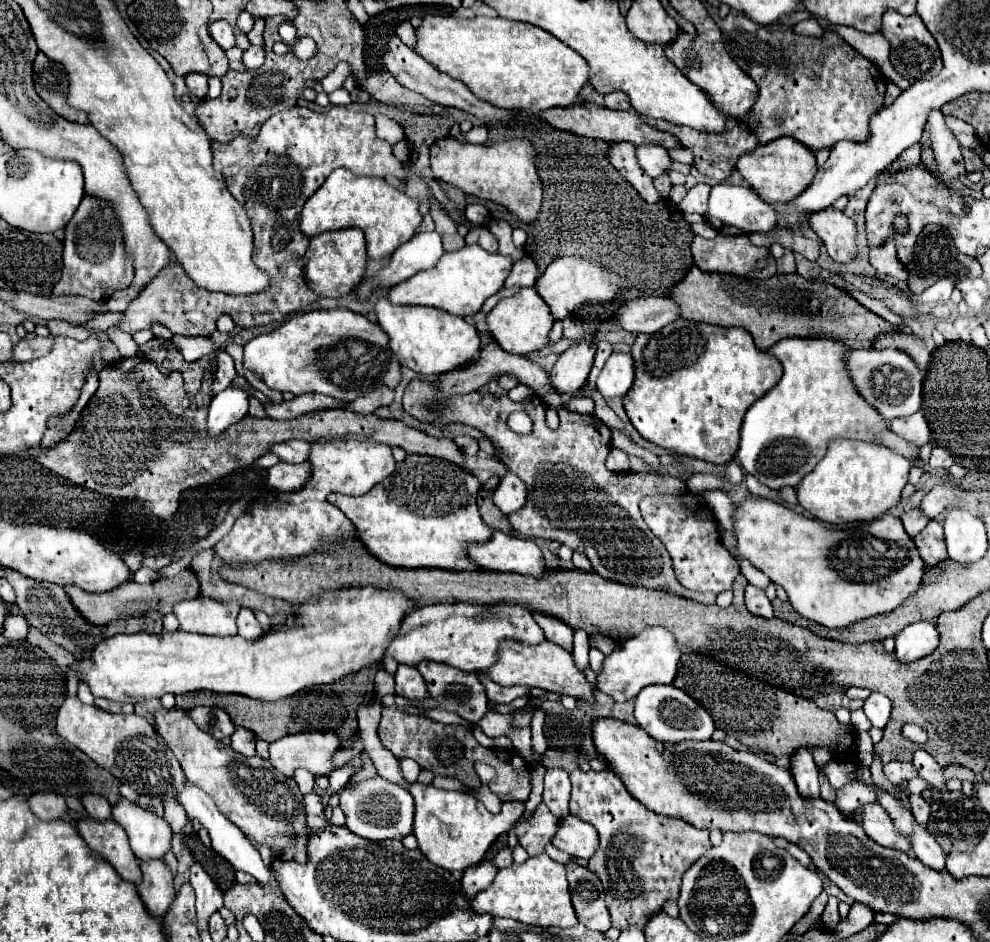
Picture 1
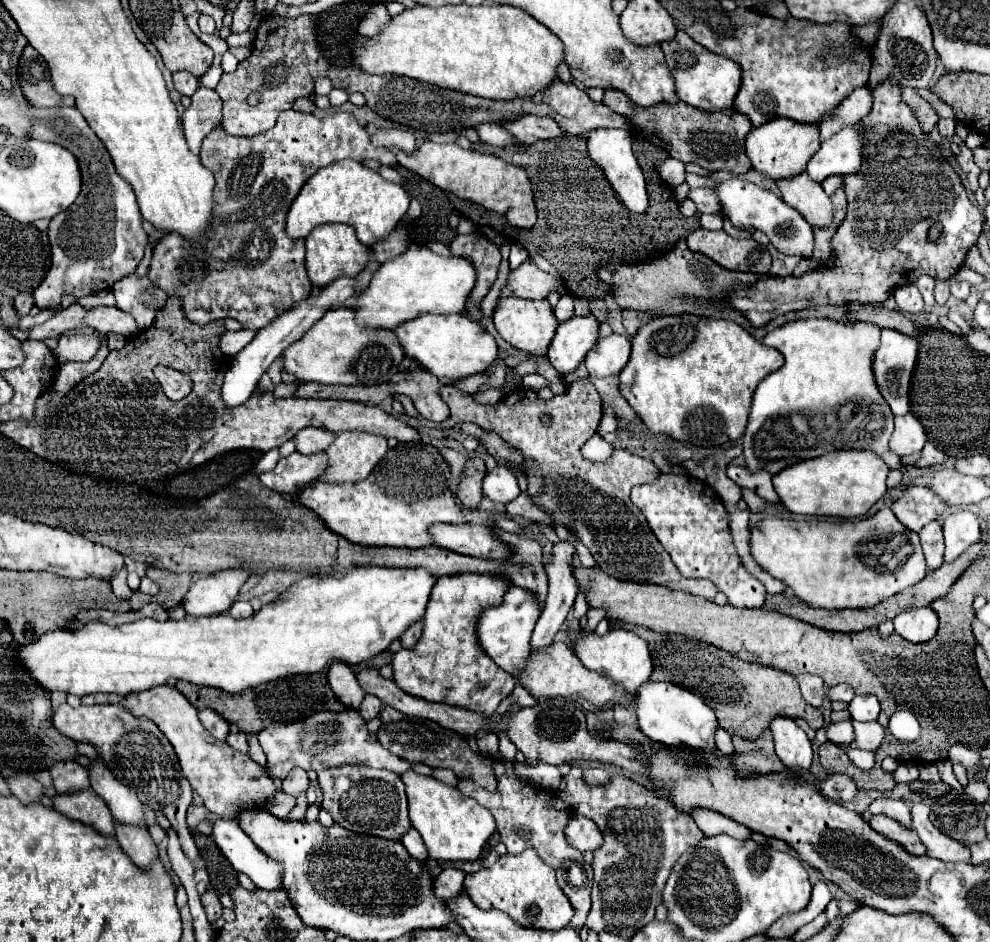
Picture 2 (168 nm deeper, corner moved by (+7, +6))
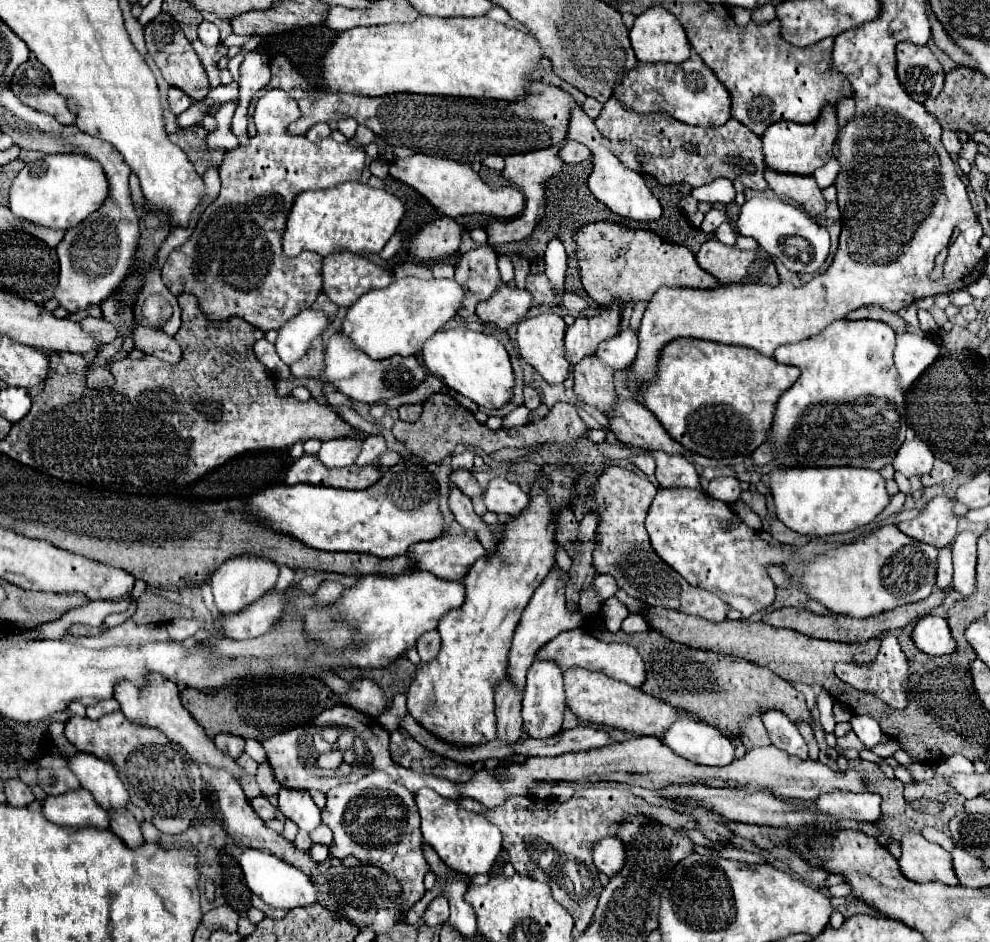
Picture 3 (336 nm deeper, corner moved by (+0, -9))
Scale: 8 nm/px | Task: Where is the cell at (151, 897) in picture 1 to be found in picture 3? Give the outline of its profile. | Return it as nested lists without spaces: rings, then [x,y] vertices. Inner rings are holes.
[[[120,809],[120,811],[110,811],[108,815],[110,815],[110,831],[116,833],[118,837],[122,837],[122,841],[128,847],[138,847],[140,843],[144,843],[140,825],[130,811]]]

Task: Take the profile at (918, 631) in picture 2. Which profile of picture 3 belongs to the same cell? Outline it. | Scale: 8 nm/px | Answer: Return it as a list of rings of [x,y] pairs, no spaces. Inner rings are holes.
[[[924,615],[918,619],[912,639],[916,647],[928,655],[948,655],[956,651],[956,641],[950,635],[950,627],[944,617]]]

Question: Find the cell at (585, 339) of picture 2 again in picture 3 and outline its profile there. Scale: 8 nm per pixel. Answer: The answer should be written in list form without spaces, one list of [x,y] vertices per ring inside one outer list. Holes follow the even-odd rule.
[[[610,301],[602,305],[602,313],[594,317],[578,317],[572,327],[566,329],[566,359],[574,365],[580,359],[596,353],[600,341],[610,339],[620,325],[622,303]]]

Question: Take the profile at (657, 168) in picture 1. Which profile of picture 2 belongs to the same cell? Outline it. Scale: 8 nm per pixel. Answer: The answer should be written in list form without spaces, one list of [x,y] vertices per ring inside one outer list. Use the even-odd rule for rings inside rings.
[[[671,156],[655,160],[655,170],[673,188],[679,186],[685,180],[685,166],[683,166],[683,162],[679,162],[679,160],[671,158]]]

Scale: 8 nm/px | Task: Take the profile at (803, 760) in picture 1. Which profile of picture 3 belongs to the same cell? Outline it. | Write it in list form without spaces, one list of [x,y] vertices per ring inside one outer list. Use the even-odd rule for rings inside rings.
[[[768,709],[760,717],[762,717],[762,723],[764,723],[770,739],[772,739],[772,745],[786,751],[788,755],[808,759],[806,741],[802,739],[796,725],[784,713],[780,713],[776,709]]]

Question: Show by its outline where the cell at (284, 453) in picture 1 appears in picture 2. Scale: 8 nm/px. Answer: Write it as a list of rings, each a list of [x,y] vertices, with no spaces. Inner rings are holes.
[[[303,428],[293,436],[295,448],[299,454],[315,454],[329,446],[329,440],[333,440],[333,434],[323,428]]]

